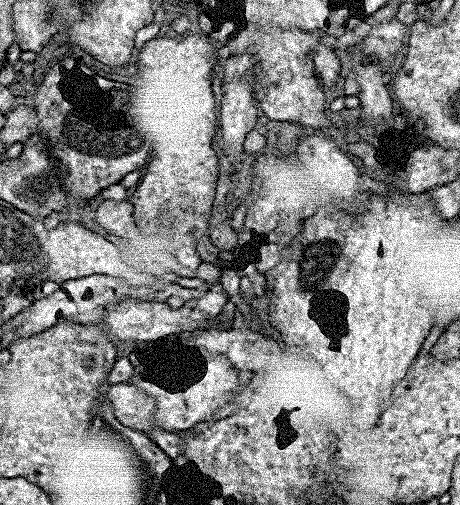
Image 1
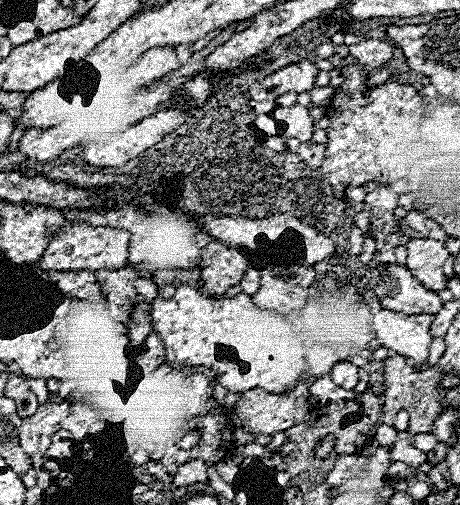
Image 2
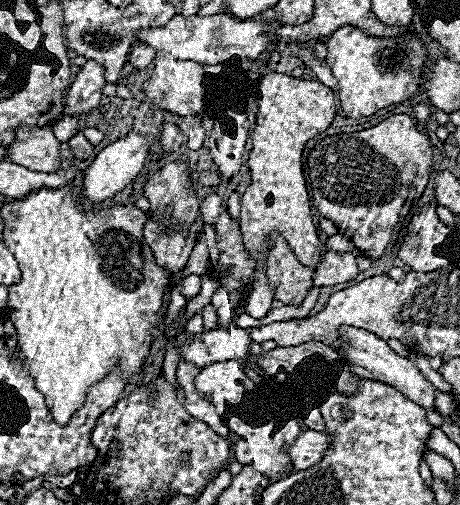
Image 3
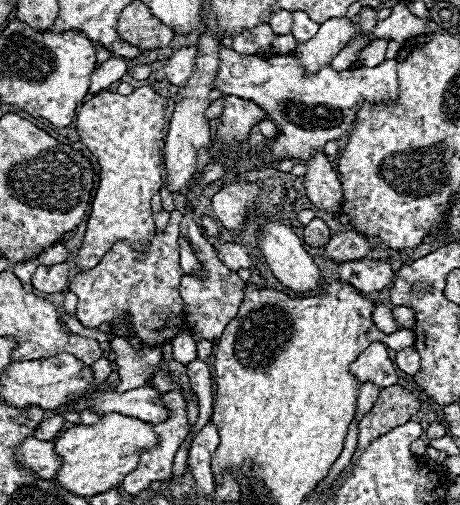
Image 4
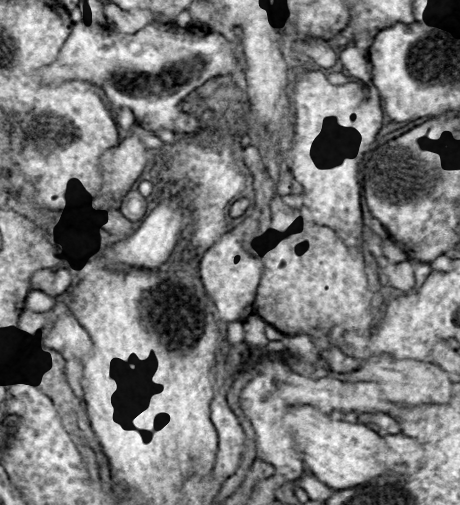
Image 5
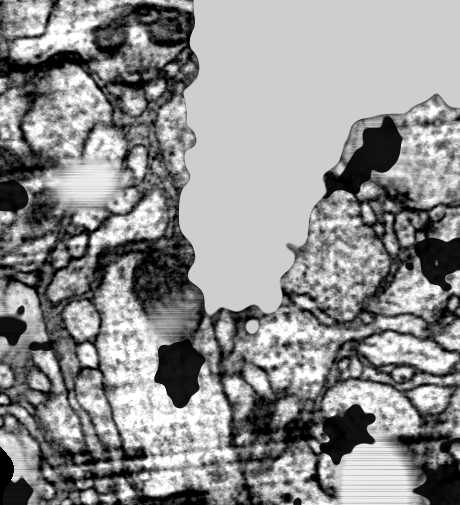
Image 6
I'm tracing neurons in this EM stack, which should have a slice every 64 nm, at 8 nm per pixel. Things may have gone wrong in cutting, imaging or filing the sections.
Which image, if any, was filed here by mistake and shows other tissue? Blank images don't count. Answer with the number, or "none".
2

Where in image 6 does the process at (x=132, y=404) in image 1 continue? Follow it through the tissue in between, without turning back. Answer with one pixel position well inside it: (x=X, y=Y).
(x=430, y=399)

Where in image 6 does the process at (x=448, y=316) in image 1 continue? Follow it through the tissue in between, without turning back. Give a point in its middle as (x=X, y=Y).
(x=87, y=355)

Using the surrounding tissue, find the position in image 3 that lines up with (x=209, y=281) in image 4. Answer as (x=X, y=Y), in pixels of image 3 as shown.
(x=177, y=216)

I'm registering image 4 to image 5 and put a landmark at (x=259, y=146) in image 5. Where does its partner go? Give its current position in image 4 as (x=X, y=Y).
(x=196, y=164)

